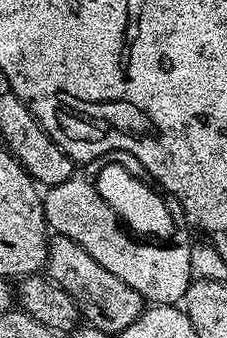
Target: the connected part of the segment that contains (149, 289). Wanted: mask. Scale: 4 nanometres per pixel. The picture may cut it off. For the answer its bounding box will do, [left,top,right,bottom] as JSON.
[42,177,192,304]

